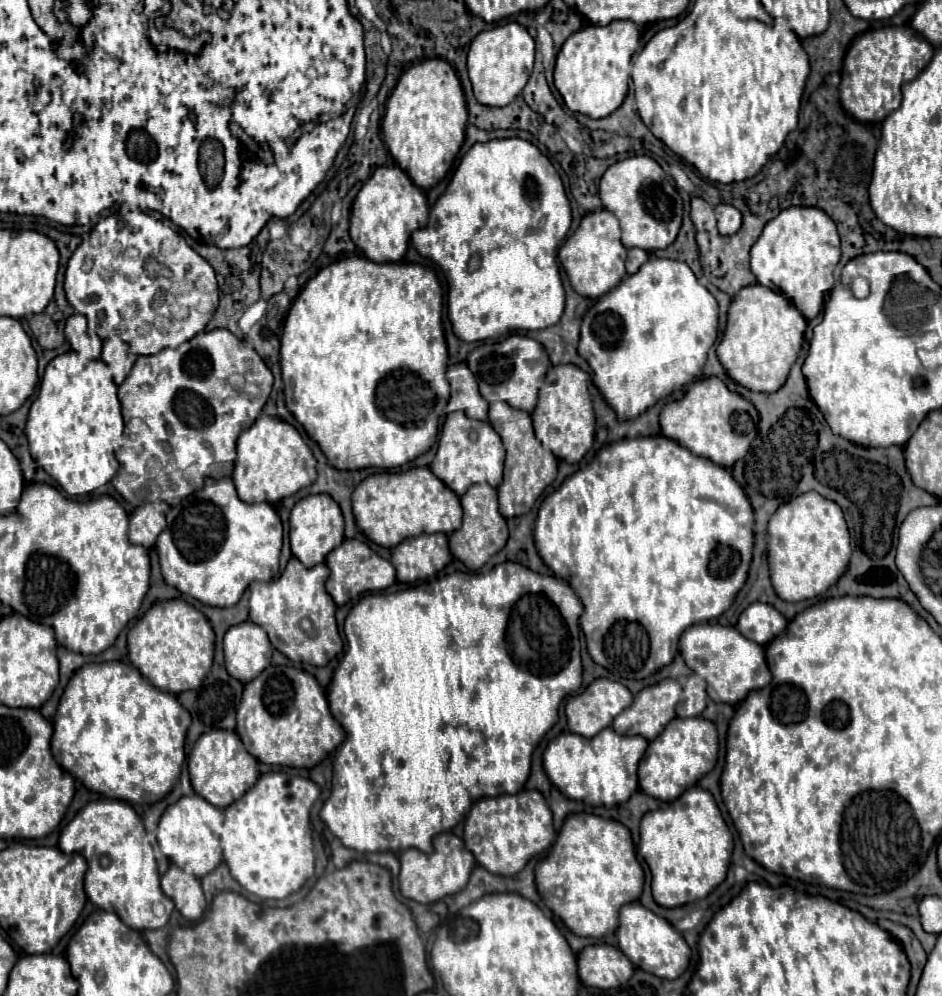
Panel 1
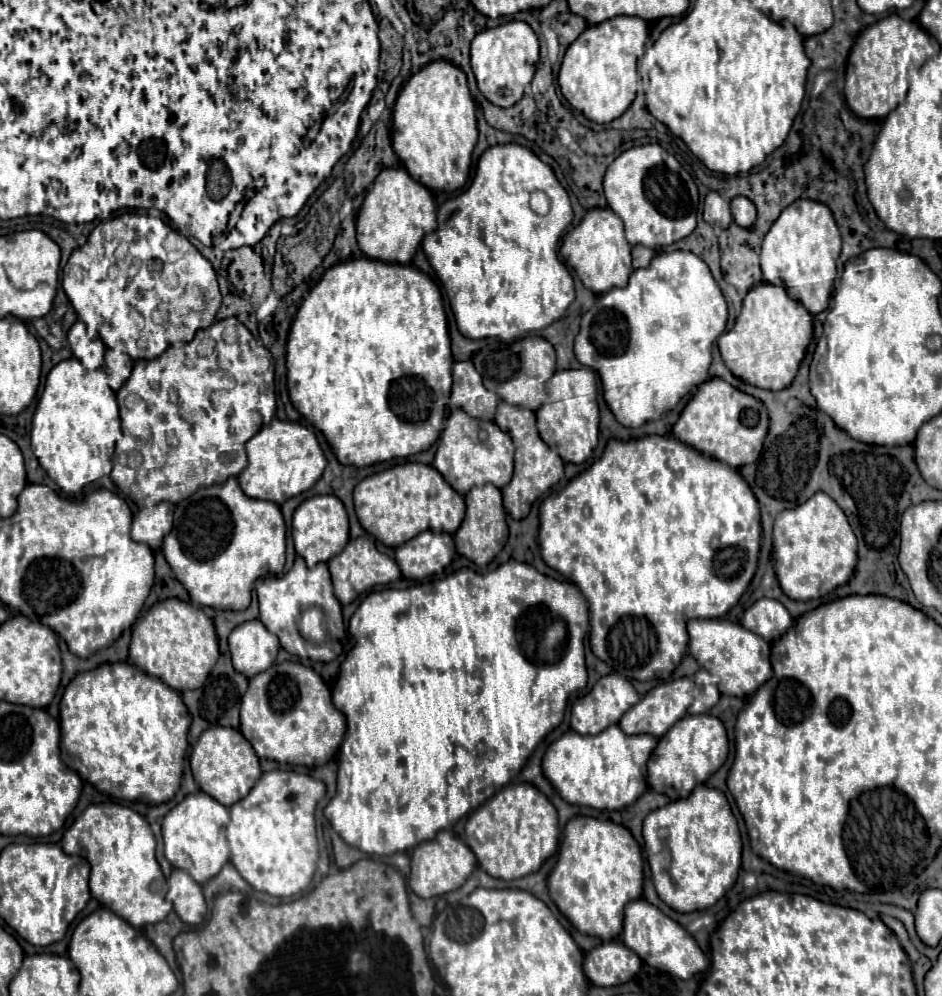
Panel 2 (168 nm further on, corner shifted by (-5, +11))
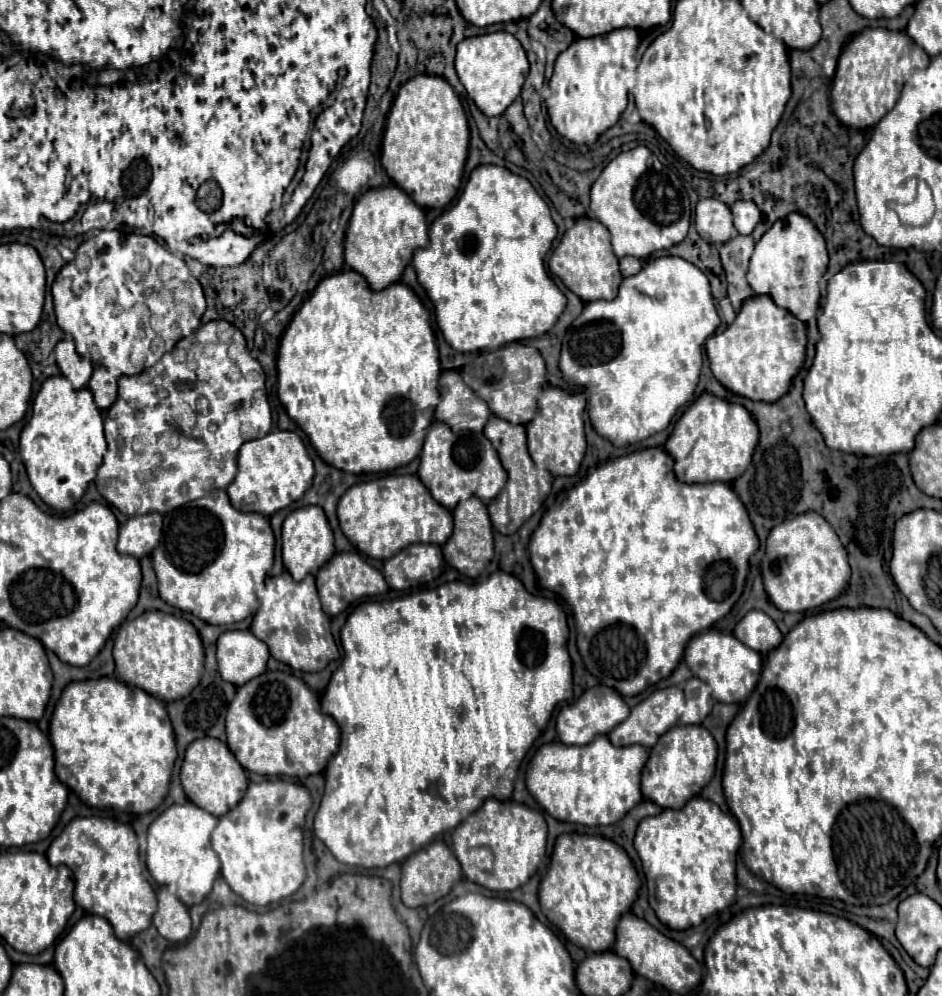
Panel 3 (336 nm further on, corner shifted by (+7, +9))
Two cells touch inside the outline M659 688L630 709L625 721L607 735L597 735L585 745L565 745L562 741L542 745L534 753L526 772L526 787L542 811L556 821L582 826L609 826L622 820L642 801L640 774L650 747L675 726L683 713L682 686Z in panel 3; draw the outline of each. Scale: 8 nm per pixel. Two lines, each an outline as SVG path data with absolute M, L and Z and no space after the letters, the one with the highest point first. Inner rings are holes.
M673 685L673 687L659 688L652 692L647 699L643 699L641 703L635 705L630 709L625 721L619 722L619 725L613 727L611 732L607 734L607 737L614 746L625 747L627 745L643 745L647 750L655 745L661 735L669 730L669 728L675 726L675 723L679 721L681 713L683 713L683 703L685 703L685 697L683 697L682 686Z
M597 735L585 745L565 745L557 739L534 753L527 767L526 787L542 811L556 821L609 826L642 801L640 774L649 752L639 744L614 746L607 735Z

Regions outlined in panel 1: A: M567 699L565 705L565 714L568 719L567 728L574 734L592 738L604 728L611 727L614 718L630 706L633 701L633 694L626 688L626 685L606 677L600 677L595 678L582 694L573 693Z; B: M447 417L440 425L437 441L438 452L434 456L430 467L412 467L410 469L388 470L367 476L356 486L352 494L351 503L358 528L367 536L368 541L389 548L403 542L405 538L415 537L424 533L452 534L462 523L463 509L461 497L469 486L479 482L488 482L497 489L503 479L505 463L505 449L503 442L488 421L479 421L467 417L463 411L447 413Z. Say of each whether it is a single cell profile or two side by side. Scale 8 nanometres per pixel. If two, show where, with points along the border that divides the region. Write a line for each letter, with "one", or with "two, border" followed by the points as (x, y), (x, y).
A: one
B: two, border (429, 467), (444, 482), (460, 497)

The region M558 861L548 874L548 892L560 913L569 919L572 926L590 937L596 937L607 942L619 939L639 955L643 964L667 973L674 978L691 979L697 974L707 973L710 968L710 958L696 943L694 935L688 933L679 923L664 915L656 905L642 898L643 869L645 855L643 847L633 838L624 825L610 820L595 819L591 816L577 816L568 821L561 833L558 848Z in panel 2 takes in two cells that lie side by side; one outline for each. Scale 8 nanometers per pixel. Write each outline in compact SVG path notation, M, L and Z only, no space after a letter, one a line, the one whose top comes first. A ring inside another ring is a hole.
M591 816L568 821L561 833L558 861L548 874L548 892L572 926L607 942L619 939L624 927L624 907L642 898L645 855L643 847L624 825Z
M643 898L630 901L624 907L624 927L620 941L639 955L643 964L650 965L662 973L683 980L707 973L710 968L709 955L701 950L693 936L675 920L664 915L656 905Z

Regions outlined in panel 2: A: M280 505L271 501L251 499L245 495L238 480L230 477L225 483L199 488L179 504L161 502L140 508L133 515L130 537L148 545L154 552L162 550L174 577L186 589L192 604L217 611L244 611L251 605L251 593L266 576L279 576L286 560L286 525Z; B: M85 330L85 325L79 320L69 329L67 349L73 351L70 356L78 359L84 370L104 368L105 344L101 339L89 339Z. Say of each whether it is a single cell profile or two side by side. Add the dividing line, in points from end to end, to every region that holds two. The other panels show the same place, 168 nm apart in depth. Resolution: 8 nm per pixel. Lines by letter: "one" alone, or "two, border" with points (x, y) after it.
A: two, border (175, 505), (173, 507), (172, 527), (162, 539), (161, 548)
B: one

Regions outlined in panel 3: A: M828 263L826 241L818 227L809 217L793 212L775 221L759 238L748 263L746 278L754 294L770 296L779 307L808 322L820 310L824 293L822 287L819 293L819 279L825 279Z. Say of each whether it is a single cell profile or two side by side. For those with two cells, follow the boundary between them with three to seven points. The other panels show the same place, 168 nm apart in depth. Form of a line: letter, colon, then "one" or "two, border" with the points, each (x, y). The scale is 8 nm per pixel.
A: one

